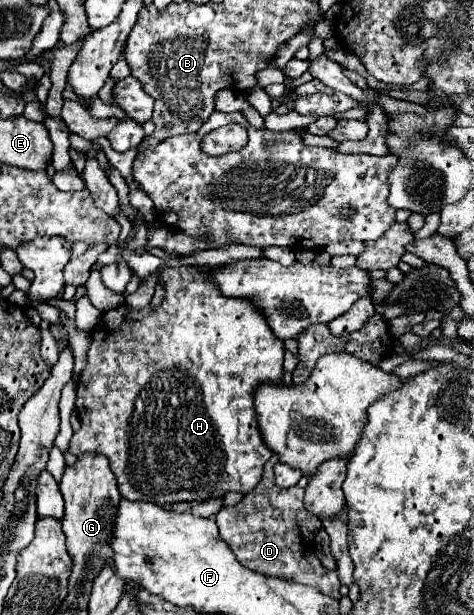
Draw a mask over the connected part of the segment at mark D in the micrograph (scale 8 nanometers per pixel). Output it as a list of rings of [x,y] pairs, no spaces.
[[[274,453],[266,461],[264,475],[260,483],[254,487],[252,495],[244,495],[244,499],[238,505],[222,507],[216,513],[220,537],[230,545],[232,553],[236,555],[242,567],[262,575],[290,579],[302,585],[316,585],[324,595],[340,599],[340,581],[336,571],[324,569],[318,557],[314,555],[314,533],[322,527],[322,521],[304,511],[304,489],[276,487],[272,471],[276,463],[278,455]]]

